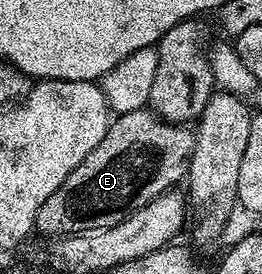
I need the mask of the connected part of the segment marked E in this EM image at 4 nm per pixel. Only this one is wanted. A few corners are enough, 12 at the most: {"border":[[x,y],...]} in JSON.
{"border":[[121,113],[35,232],[109,229],[185,180],[196,139]]}

